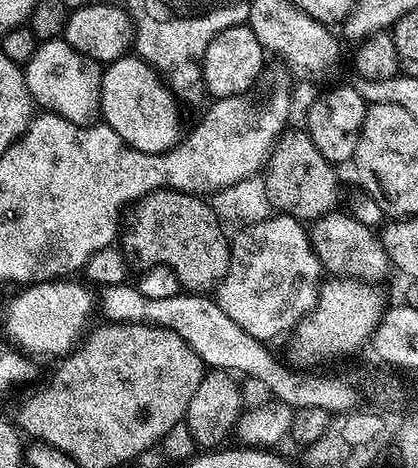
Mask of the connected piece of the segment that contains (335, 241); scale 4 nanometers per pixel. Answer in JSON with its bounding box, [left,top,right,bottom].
[308,211,390,283]

